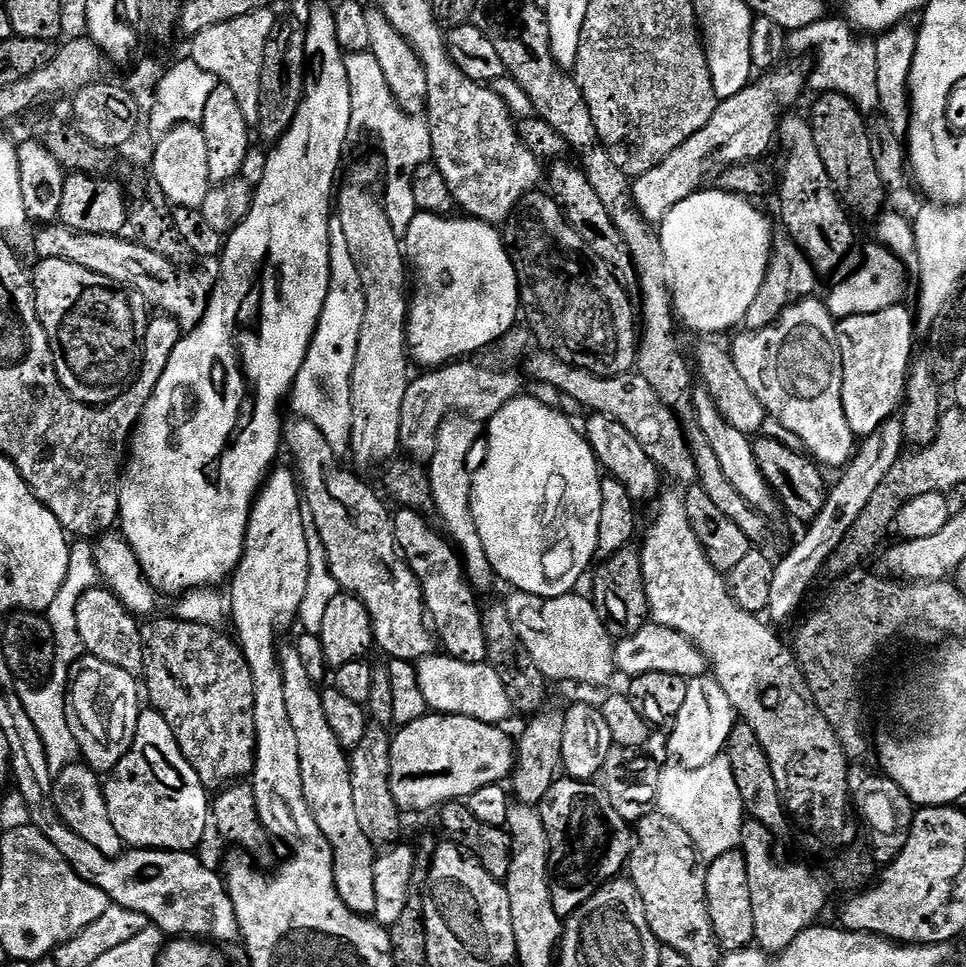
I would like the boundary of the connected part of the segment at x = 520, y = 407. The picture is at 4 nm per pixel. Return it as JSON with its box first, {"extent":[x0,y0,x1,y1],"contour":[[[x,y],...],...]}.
{"extent":[472,394,602,599],"contour":[[[521,394],[515,400],[509,401],[486,424],[486,444],[488,440],[488,453],[484,456],[484,465],[475,469],[472,478],[472,513],[474,522],[478,526],[478,535],[482,538],[482,546],[486,546],[486,556],[490,558],[493,573],[500,576],[515,591],[526,594],[538,595],[542,599],[554,599],[560,595],[571,593],[576,583],[584,576],[588,567],[593,567],[592,560],[597,559],[596,547],[598,546],[598,514],[602,514],[602,490],[600,482],[602,469],[596,460],[594,450],[588,444],[583,431],[576,428],[556,408],[535,400],[532,396]]]}

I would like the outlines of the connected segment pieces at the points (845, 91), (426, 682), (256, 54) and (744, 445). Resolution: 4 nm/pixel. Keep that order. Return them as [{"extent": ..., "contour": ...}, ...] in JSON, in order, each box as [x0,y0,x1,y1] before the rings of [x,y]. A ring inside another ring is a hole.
[{"extent":[786,20,879,116],"contour":[[[819,20],[810,26],[793,29],[786,38],[787,49],[798,54],[806,51],[810,42],[820,46],[820,58],[808,76],[808,86],[815,93],[838,92],[855,102],[857,108],[865,116],[879,109],[877,86],[877,50],[875,43],[856,42],[848,35],[842,35],[840,29],[832,28],[826,32],[825,21]]]},{"extent":[415,654,513,726],"contour":[[[433,654],[424,657],[415,667],[418,686],[421,687],[422,695],[433,713],[442,716],[465,716],[497,726],[503,725],[503,720],[508,715],[513,715],[510,694],[506,694],[502,678],[498,678],[498,674],[487,662],[471,664],[447,654]]]},{"extent":[191,12,265,126],"contour":[[[260,12],[242,14],[242,18],[234,18],[230,22],[222,22],[218,26],[210,26],[198,35],[191,37],[191,60],[202,70],[216,76],[219,83],[230,86],[238,98],[238,107],[249,126],[260,122],[260,67],[264,57],[265,33],[260,32]]]},{"extent":[692,390,778,518],"contour":[[[706,390],[693,391],[692,405],[696,407],[698,426],[702,426],[702,434],[706,434],[706,442],[710,442],[710,450],[714,450],[714,455],[718,457],[718,462],[726,473],[726,478],[730,478],[734,490],[738,490],[738,494],[742,494],[742,498],[746,498],[752,508],[758,509],[769,518],[775,517],[778,497],[754,458],[753,441],[745,432],[726,422],[721,405]]]}]

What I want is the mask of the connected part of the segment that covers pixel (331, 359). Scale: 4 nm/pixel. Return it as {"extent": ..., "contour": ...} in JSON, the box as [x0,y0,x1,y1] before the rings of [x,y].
{"extent":[290,223,366,458],"contour":[[[333,223],[330,230],[330,286],[326,294],[326,306],[322,306],[322,318],[308,347],[302,370],[292,386],[290,404],[297,417],[314,422],[322,430],[322,438],[330,442],[337,458],[349,451],[352,442],[352,375],[354,354],[358,354],[358,334],[362,334],[362,314],[366,314],[366,302],[358,270],[346,250],[346,238],[342,238],[342,226]]]}

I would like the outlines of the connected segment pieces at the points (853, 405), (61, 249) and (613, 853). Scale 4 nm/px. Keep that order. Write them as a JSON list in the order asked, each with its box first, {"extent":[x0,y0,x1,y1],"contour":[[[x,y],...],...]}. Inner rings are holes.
[{"extent":[834,306,914,438],"contour":[[[904,306],[878,310],[878,314],[858,314],[839,321],[834,335],[844,375],[844,413],[853,433],[865,438],[874,434],[888,419],[895,417],[905,399],[910,369],[914,363],[914,316]]]},{"extent":[36,222,209,330],"contour":[[[59,222],[49,223],[39,230],[40,237],[36,240],[37,257],[74,262],[74,266],[94,270],[94,274],[102,274],[102,278],[123,284],[125,288],[142,294],[153,309],[160,308],[156,310],[175,318],[181,329],[191,330],[202,322],[208,309],[209,289],[203,288],[192,276],[180,276],[176,269],[179,267],[173,261],[162,258],[162,254],[154,254],[154,250],[146,250],[146,246],[120,234],[86,234],[76,232]]]},{"extent":[538,778,630,916],"contour":[[[557,778],[546,790],[546,798],[538,806],[540,821],[548,839],[548,863],[550,865],[550,883],[552,886],[552,905],[561,916],[571,916],[578,906],[585,904],[603,884],[612,880],[625,871],[630,860],[630,824],[621,820],[618,810],[610,806],[606,794],[595,783]]]}]

